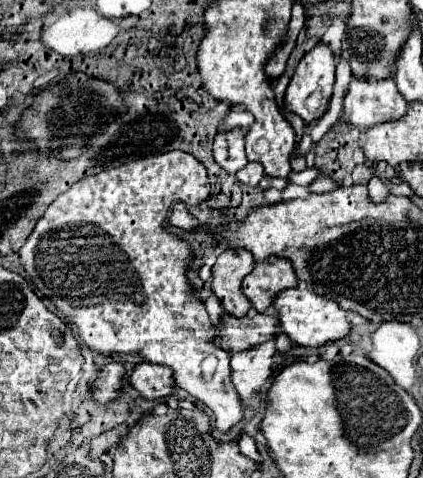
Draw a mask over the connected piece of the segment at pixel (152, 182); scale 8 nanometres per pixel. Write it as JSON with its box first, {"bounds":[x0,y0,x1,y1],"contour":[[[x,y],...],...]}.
{"bounds":[20,151,244,433],"contour":[[[168,151],[164,155],[154,155],[154,157],[146,157],[146,159],[136,159],[136,161],[130,161],[122,167],[116,167],[116,169],[110,169],[110,171],[102,171],[98,175],[92,175],[92,177],[86,177],[78,183],[74,183],[66,193],[62,193],[48,209],[46,213],[42,215],[42,219],[36,223],[34,231],[30,233],[28,241],[24,243],[24,247],[20,249],[20,261],[24,265],[24,269],[28,271],[32,283],[40,289],[40,293],[44,297],[50,297],[52,303],[56,305],[58,313],[64,315],[78,331],[80,339],[84,345],[88,345],[90,349],[98,351],[98,353],[134,353],[138,351],[146,361],[150,363],[158,363],[158,365],[166,365],[174,371],[174,379],[176,379],[176,385],[184,391],[188,391],[192,397],[196,397],[198,401],[202,401],[206,407],[212,409],[212,413],[216,415],[216,429],[222,431],[222,433],[228,433],[236,423],[242,421],[244,417],[244,407],[240,403],[240,397],[238,397],[238,391],[234,389],[232,385],[232,379],[230,379],[230,353],[222,347],[218,347],[214,343],[214,337],[216,337],[216,329],[212,327],[210,323],[210,317],[206,313],[206,307],[204,303],[196,297],[196,295],[190,295],[190,283],[186,279],[186,267],[192,259],[190,255],[190,247],[186,241],[182,239],[176,239],[168,229],[166,229],[166,217],[168,217],[168,209],[182,201],[186,205],[200,205],[202,201],[206,201],[210,195],[210,183],[208,183],[208,175],[206,175],[206,167],[194,159],[190,153],[184,153],[184,151]]]}

